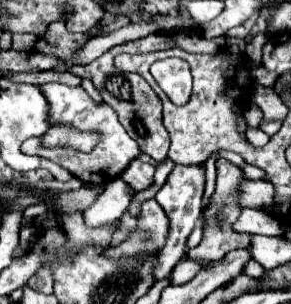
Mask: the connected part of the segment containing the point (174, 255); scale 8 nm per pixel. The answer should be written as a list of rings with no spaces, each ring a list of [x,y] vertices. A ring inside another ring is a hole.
[[[175,165],[171,175],[167,177],[165,185],[155,195],[157,203],[165,209],[165,213],[171,219],[171,231],[167,235],[167,243],[157,253],[157,263],[155,263],[155,271],[153,271],[155,281],[165,279],[171,273],[171,269],[175,267],[175,263],[185,255],[185,251],[187,251],[187,247],[185,247],[187,237],[189,237],[189,233],[193,231],[195,223],[201,217],[203,193],[205,193],[205,167],[201,167],[201,165]]]

